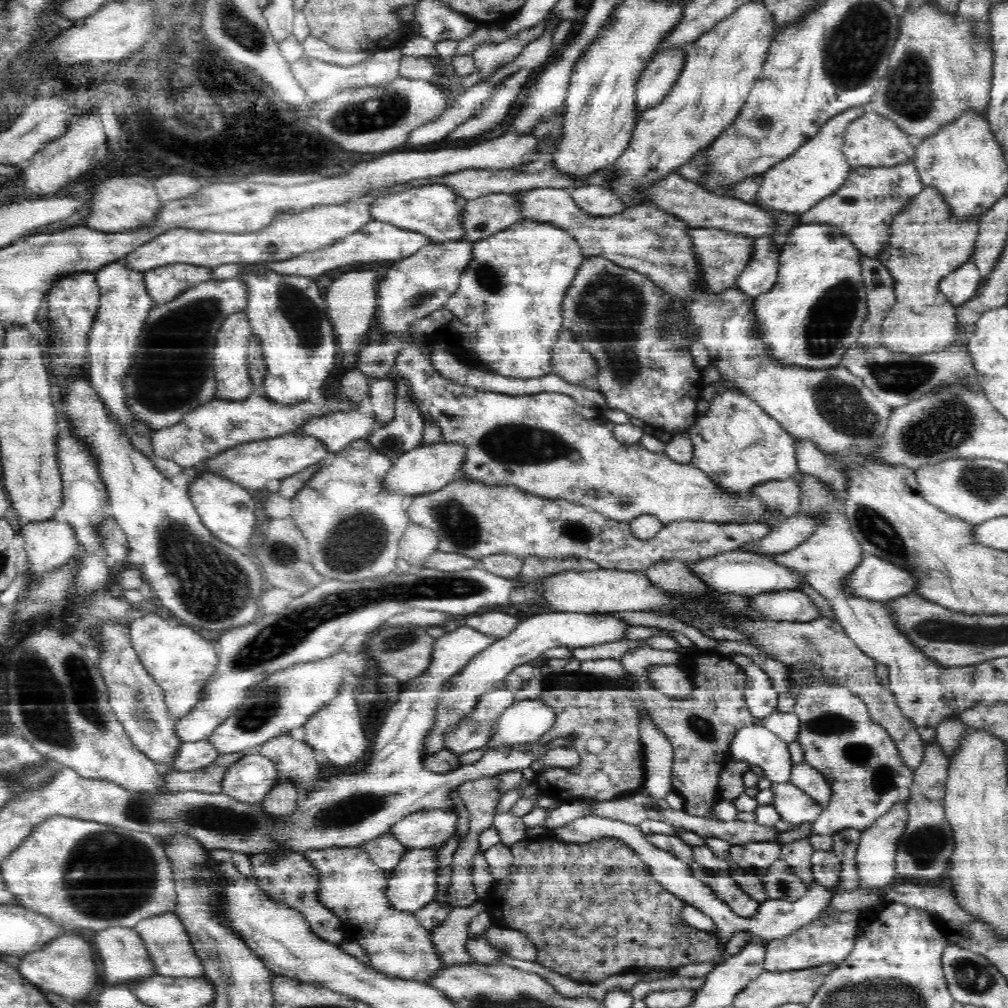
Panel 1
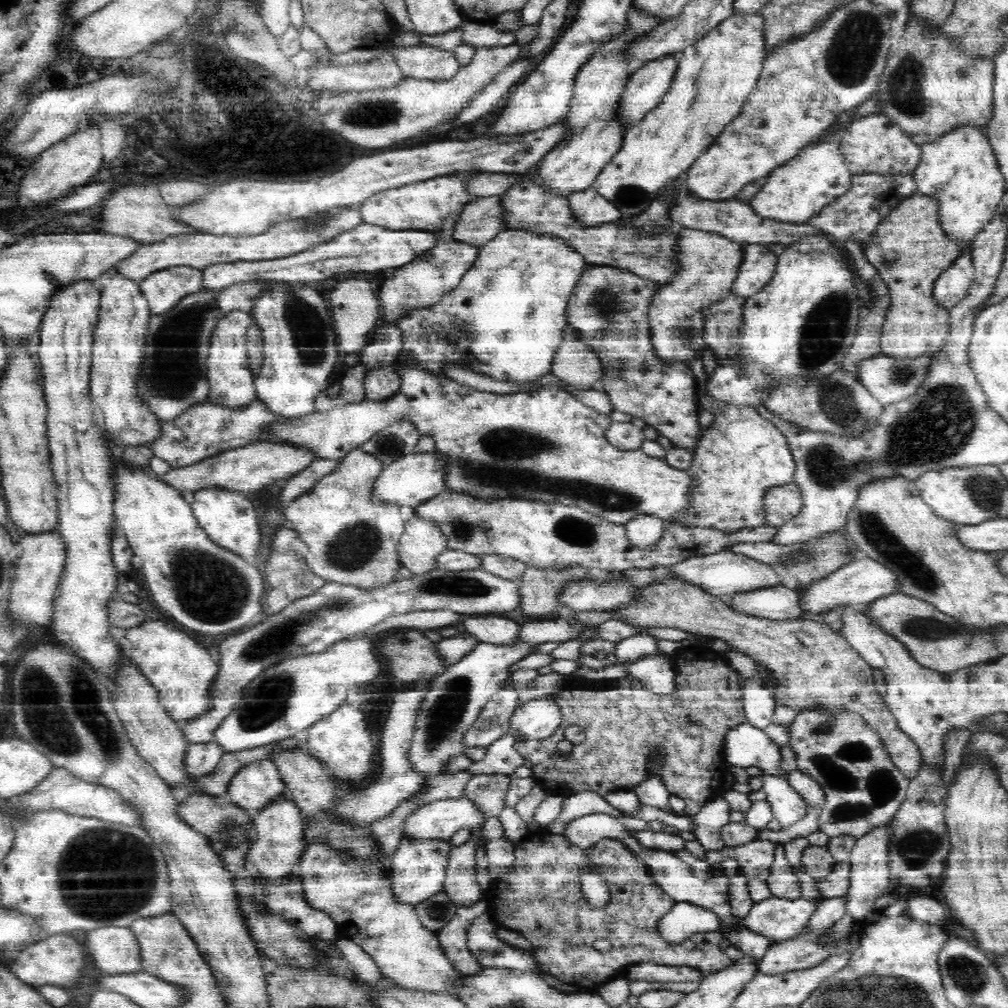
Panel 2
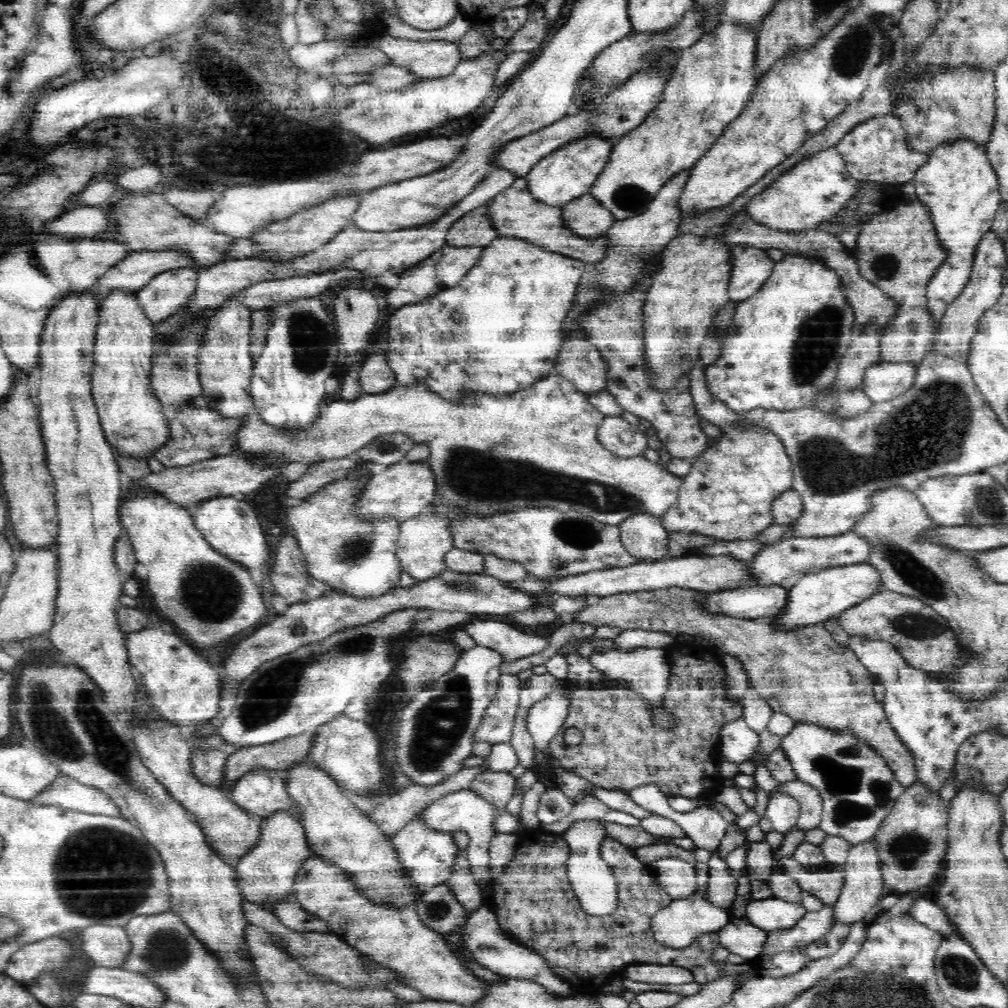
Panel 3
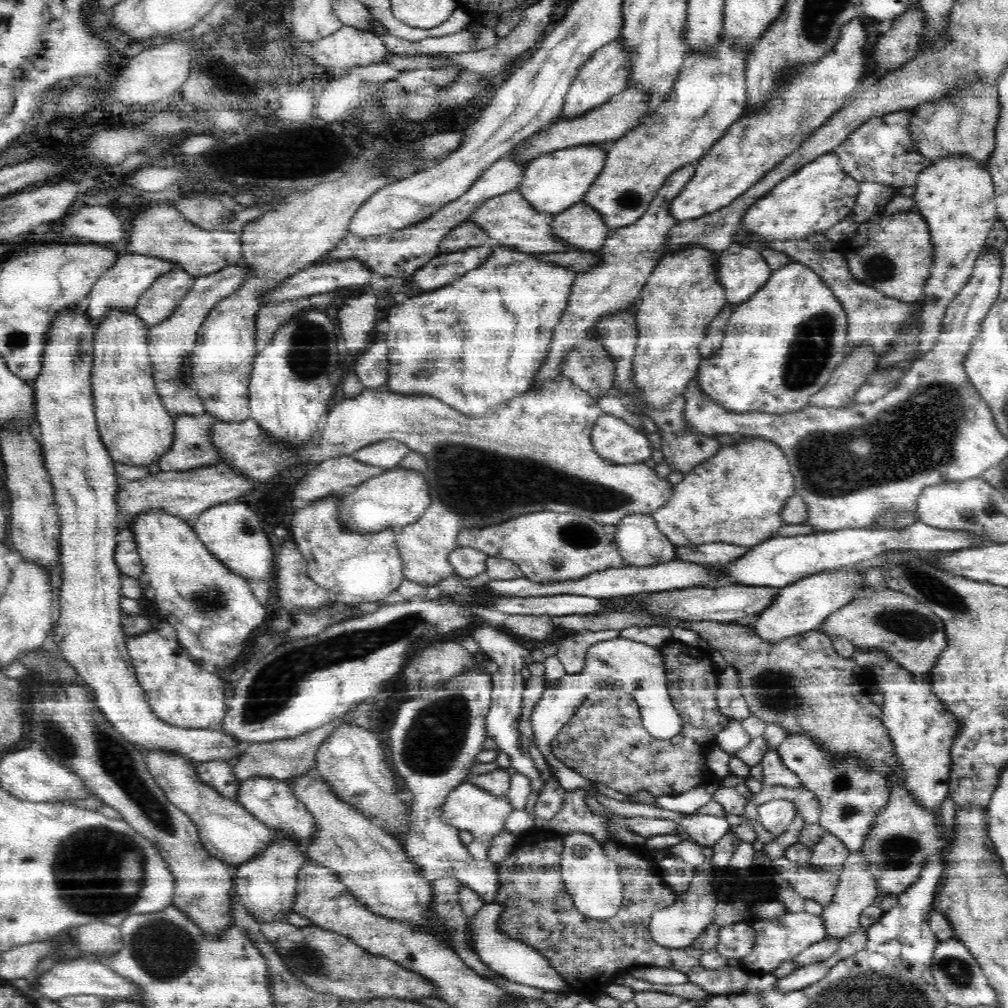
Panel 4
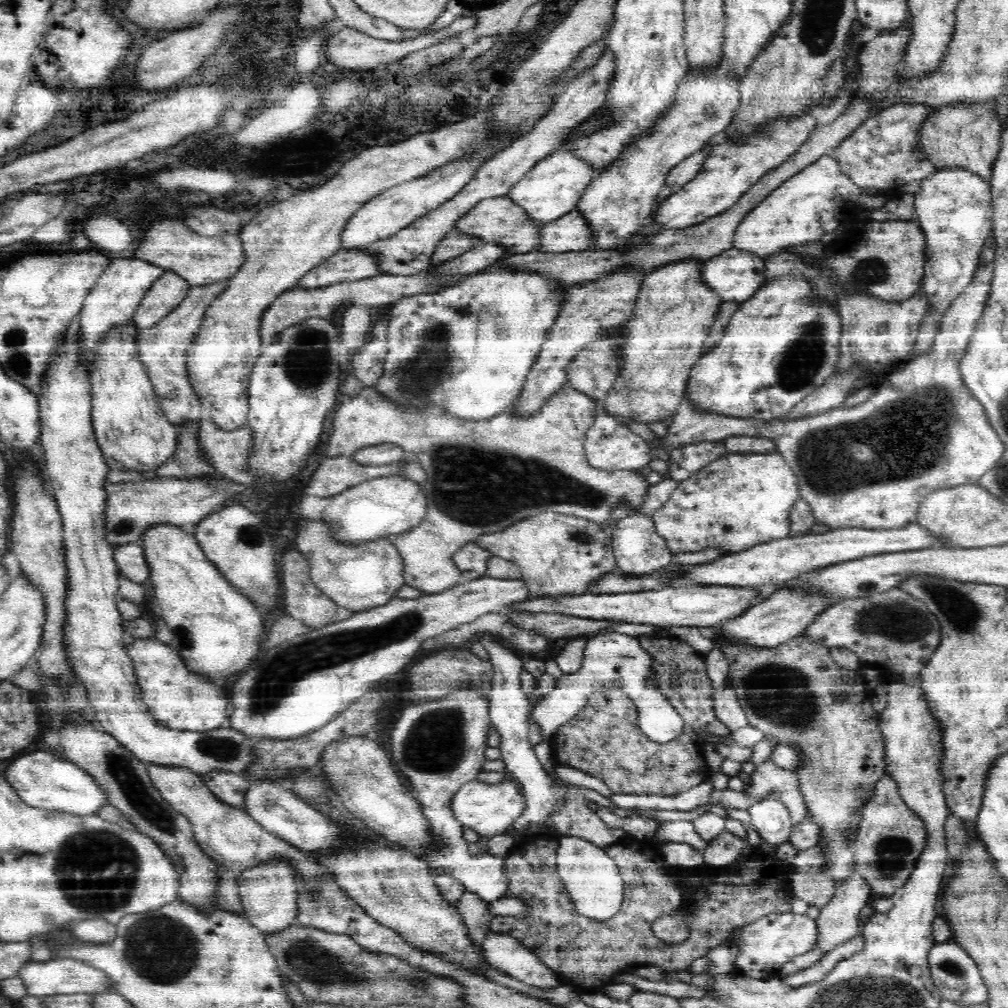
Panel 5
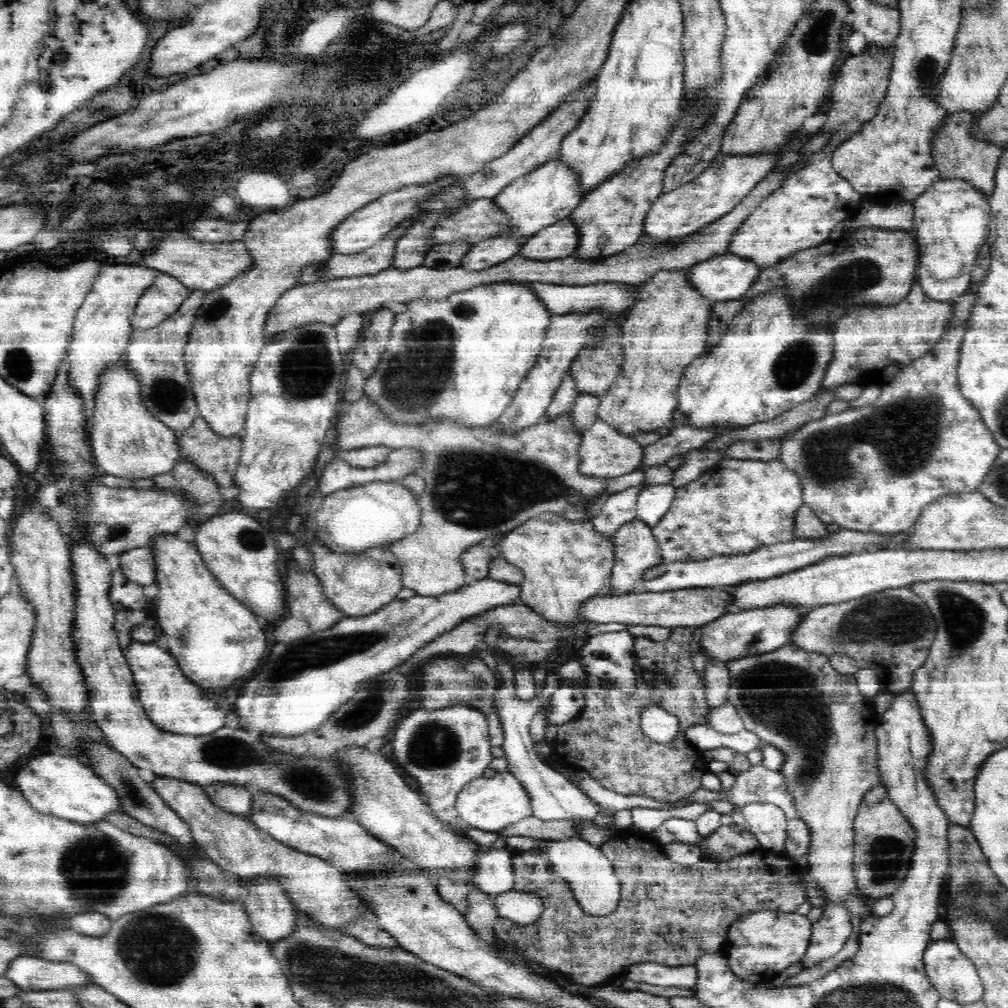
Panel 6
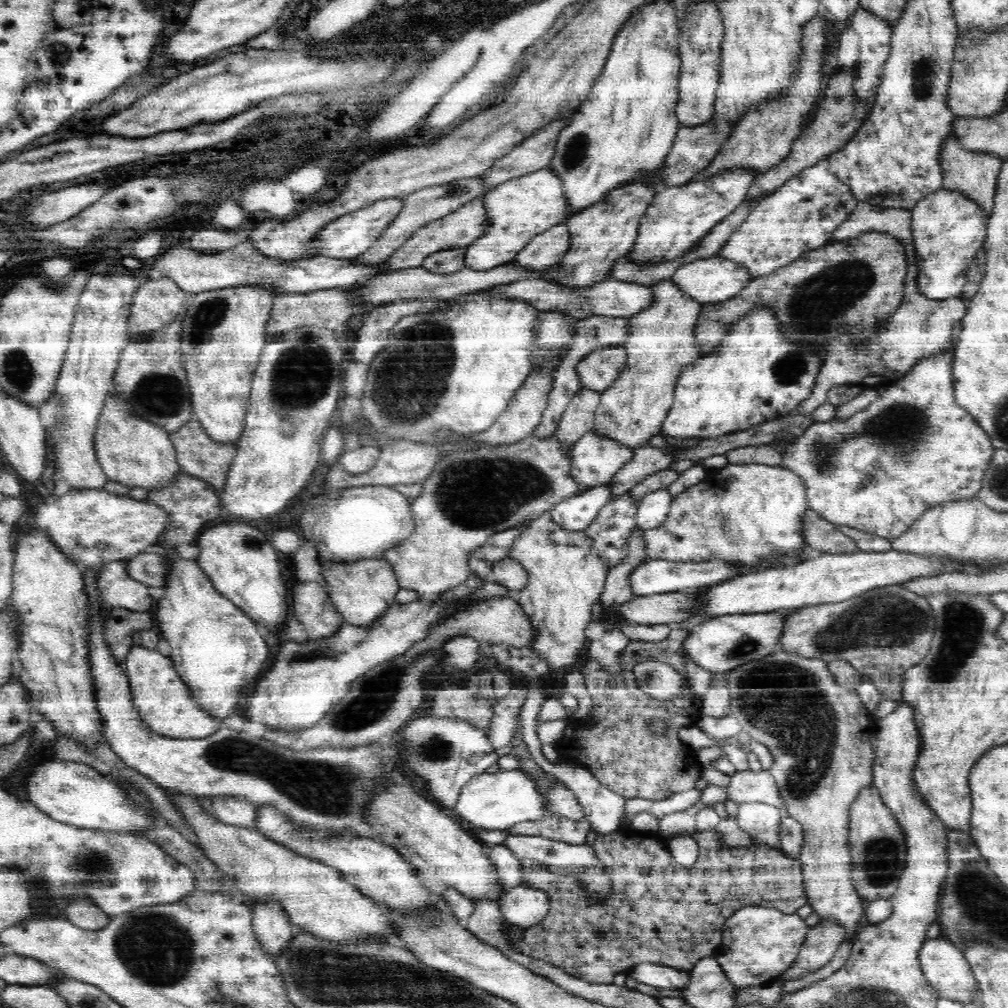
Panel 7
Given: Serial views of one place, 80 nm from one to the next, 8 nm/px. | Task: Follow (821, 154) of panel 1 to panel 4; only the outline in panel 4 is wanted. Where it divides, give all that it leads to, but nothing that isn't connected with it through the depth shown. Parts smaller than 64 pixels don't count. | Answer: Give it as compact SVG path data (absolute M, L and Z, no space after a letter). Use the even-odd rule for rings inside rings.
M828 152L804 164L750 205L740 226L749 236L765 242L800 240L823 233L845 220L856 204L858 193L859 182L841 169L841 161L835 153Z

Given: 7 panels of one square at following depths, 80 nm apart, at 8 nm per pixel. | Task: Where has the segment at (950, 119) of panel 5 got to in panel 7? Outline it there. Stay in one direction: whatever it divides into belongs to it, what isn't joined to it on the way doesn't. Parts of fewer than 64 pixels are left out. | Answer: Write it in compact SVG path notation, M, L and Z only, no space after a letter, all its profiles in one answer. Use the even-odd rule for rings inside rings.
M954 131L943 139L944 142L940 145L939 166L942 167L944 187L962 189L970 199L977 201L977 204L980 204L981 208L984 208L984 211L990 216L997 190L999 169L1002 168L1002 158L994 153L974 152L962 148L961 140L956 137Z

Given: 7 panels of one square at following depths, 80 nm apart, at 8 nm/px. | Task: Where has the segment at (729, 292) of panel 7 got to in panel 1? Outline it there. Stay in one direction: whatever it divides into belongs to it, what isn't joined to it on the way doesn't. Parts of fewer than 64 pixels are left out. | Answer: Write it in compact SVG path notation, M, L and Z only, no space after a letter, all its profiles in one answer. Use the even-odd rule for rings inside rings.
M771 237L756 238L753 255L748 266L738 277L736 287L746 293L746 296L752 297L772 290L777 283L780 255L781 251L776 249Z

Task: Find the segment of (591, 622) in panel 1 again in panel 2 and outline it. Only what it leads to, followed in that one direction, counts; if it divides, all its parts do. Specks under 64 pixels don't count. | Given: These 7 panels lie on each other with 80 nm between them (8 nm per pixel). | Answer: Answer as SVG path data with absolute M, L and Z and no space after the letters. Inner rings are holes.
M538 620L525 622L519 636L510 645L491 643L478 644L465 658L431 679L429 691L418 710L417 727L414 727L409 746L409 760L413 768L422 776L433 778L444 773L444 766L450 758L464 755L464 734L470 728L486 704L494 699L494 694L509 678L508 668L528 654L534 654L542 644L568 642L568 640L593 641L592 632L582 628L582 624L572 624L568 620Z

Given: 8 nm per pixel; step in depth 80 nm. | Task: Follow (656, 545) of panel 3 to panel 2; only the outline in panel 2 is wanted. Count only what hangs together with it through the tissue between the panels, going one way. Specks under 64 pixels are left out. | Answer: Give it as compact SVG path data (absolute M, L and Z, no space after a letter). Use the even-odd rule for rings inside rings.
M638 515L625 524L625 533L630 544L637 548L651 548L662 538L668 522L656 515Z

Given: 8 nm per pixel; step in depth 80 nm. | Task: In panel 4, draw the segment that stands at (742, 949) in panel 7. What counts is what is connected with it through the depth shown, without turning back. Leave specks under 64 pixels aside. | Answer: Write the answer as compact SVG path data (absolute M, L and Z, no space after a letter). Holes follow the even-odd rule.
M806 911L789 912L782 918L774 920L766 918L753 920L751 925L755 932L752 952L740 962L744 969L758 972L763 976L769 976L784 960L793 960L804 948L808 948L808 946L812 946L812 944L825 938L825 928L821 915L812 915Z

